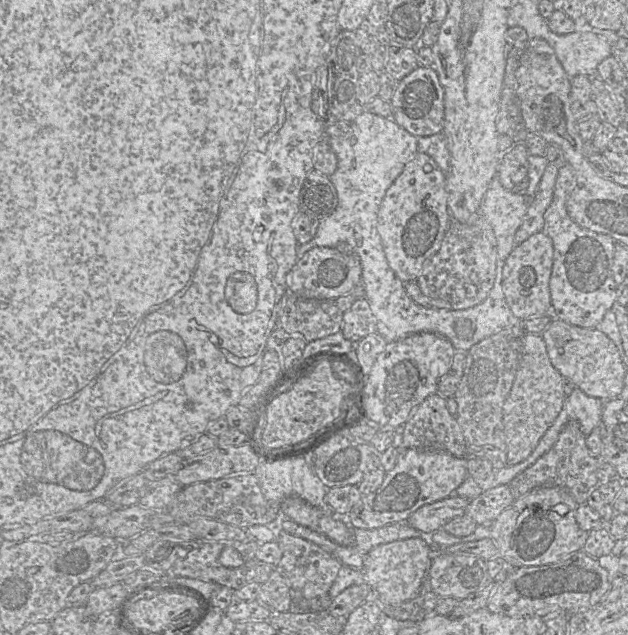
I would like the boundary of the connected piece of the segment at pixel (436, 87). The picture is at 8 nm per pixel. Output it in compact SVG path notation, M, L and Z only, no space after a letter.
M418 67L401 80L389 100L392 119L412 135L429 136L441 133L444 125L444 88L437 72L430 67Z

